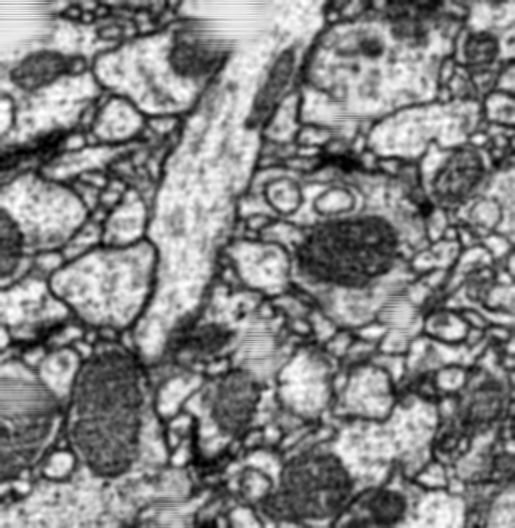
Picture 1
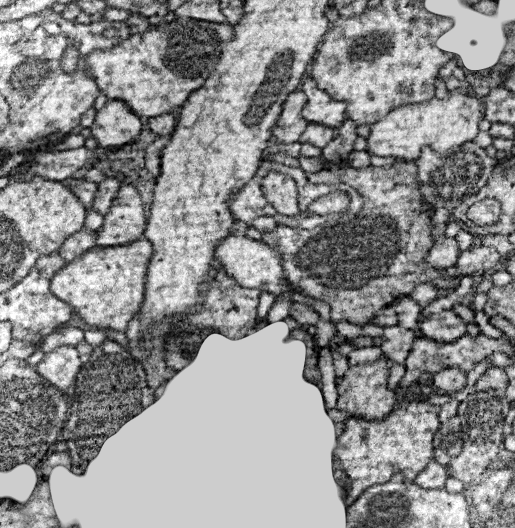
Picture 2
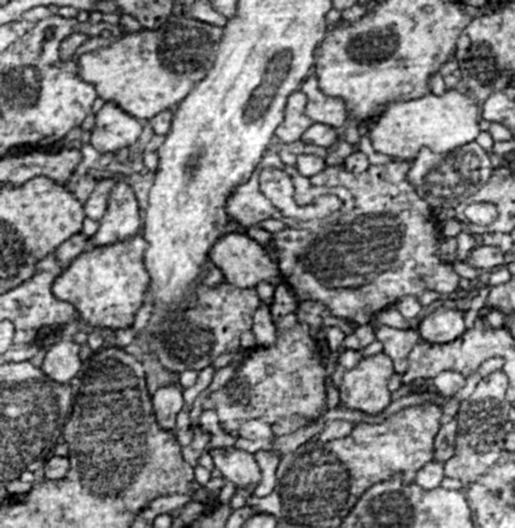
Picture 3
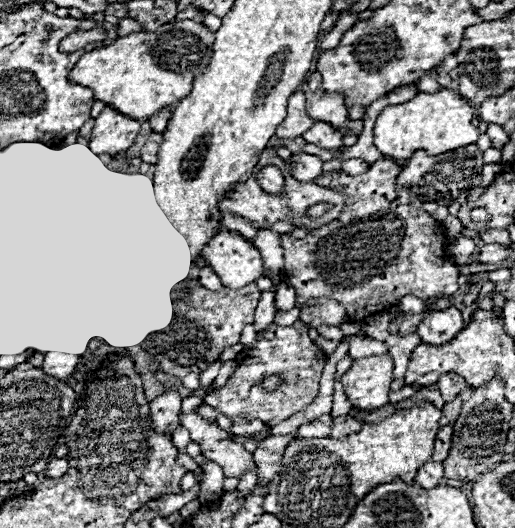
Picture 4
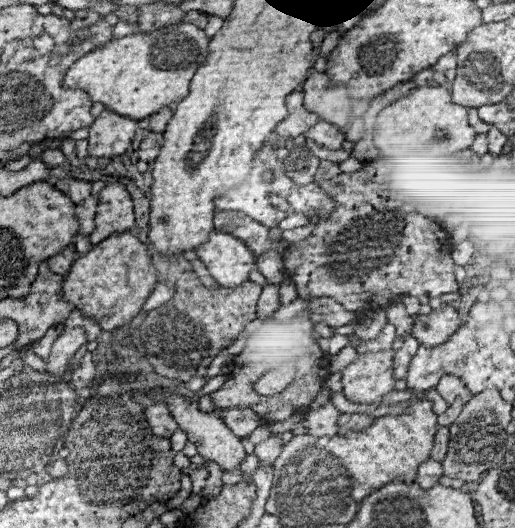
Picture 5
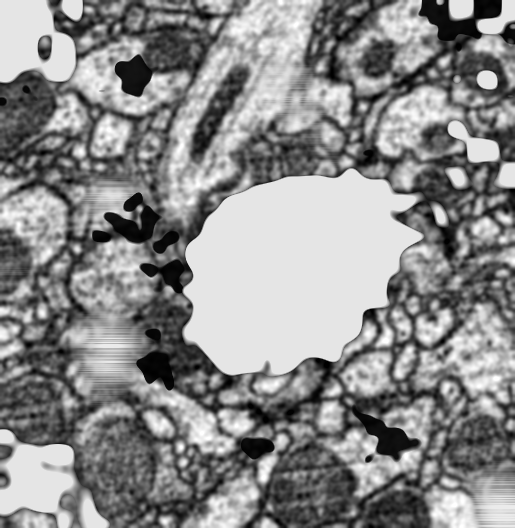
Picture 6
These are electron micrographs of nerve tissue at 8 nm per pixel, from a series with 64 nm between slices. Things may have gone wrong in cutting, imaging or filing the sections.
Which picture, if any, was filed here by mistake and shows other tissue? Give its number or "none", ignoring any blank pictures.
none

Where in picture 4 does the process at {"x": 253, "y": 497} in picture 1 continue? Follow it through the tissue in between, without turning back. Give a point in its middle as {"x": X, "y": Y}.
{"x": 216, "y": 445}

